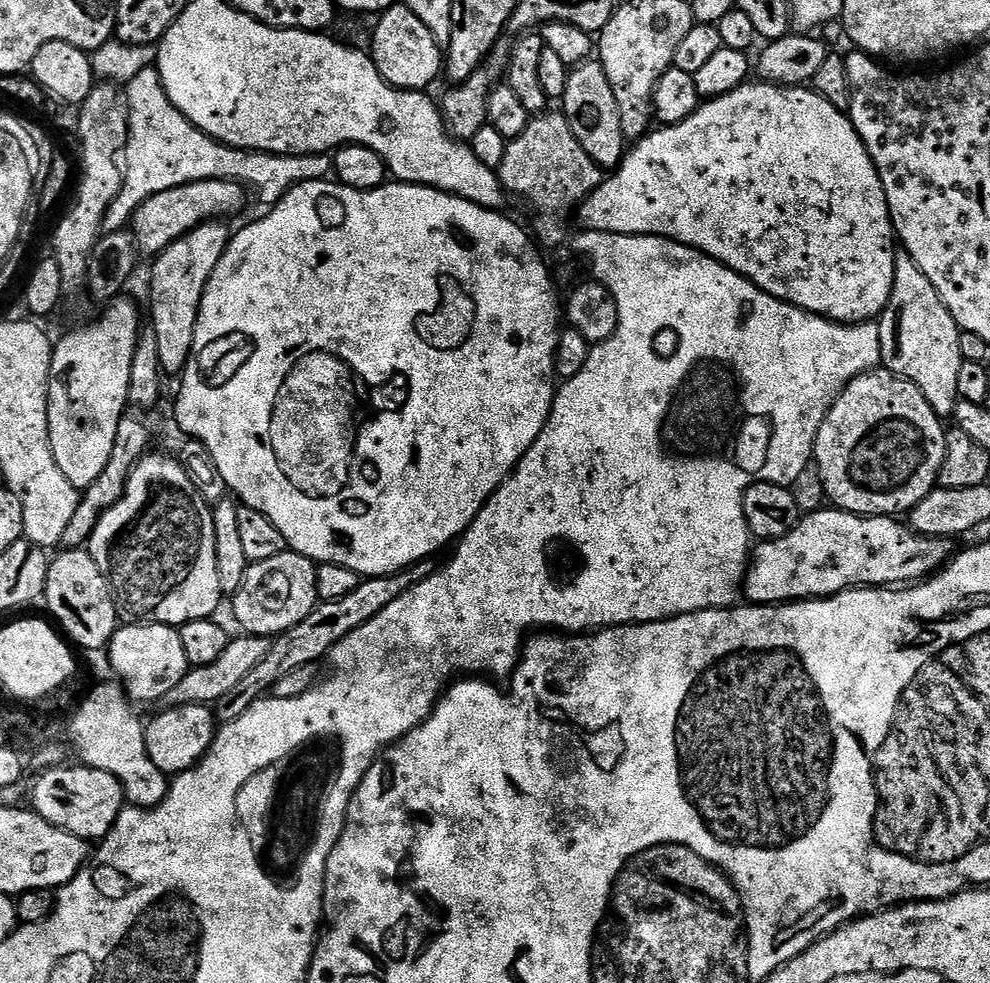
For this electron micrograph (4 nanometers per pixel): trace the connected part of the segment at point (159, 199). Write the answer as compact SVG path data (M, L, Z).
M203 180L178 186L174 190L162 190L138 206L132 215L130 231L135 239L137 249L148 258L155 258L165 252L178 238L182 238L199 224L215 221L217 218L228 218L244 208L245 185L235 180Z

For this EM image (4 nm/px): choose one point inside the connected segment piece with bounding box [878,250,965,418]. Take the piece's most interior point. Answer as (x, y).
(919, 339)

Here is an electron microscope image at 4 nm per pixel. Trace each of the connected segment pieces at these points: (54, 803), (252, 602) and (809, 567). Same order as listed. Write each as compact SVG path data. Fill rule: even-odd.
M53 766L39 773L41 776L37 778L32 792L30 788L31 807L54 827L83 840L99 842L108 835L126 807L124 787L118 782L118 778L114 778L114 774L106 774L106 770L87 766L64 767Z
M291 550L278 554L278 558L266 558L261 564L249 564L242 586L230 600L237 622L244 627L241 629L250 636L275 638L290 626L298 626L318 603L316 570L313 561Z
M835 506L807 513L790 534L755 545L744 574L743 599L753 605L787 604L837 596L850 588L908 586L926 580L948 563L953 541L919 536L900 522L891 516L856 516Z

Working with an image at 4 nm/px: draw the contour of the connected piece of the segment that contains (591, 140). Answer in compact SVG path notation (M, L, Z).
M599 59L585 60L569 71L562 111L570 122L570 130L574 130L574 136L578 138L586 154L594 158L596 165L602 170L619 168L626 151L622 114L618 114L618 101L614 99L610 78L606 78L606 70Z

